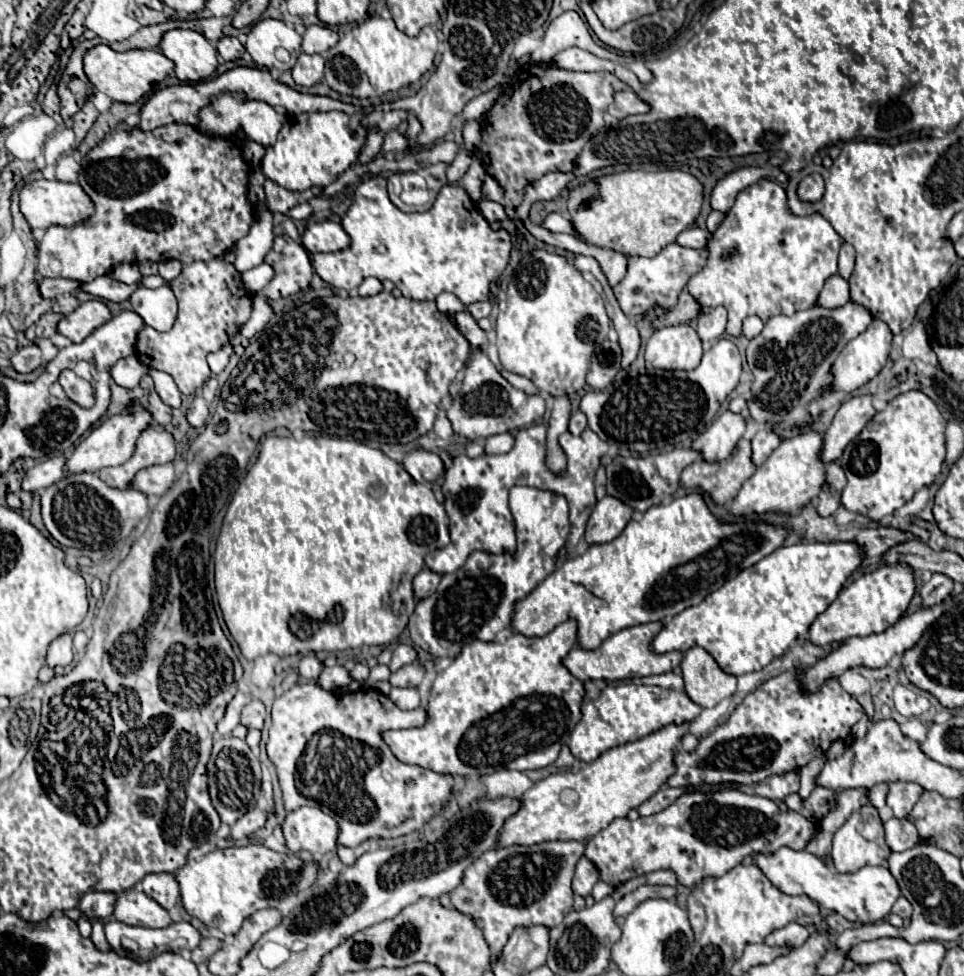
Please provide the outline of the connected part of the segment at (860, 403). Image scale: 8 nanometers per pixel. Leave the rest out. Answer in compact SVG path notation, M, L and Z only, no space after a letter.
M863 394L863 396L853 396L841 404L829 430L825 432L825 444L823 444L823 452L821 452L821 460L825 464L835 462L843 454L845 446L875 416L877 410L873 408L871 400L873 400L871 396Z

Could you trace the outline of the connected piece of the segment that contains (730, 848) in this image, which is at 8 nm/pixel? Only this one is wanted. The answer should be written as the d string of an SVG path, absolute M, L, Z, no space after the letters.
M735 788L719 790L713 794L705 792L689 792L679 796L669 808L653 816L641 816L635 822L627 818L613 820L605 830L593 836L585 848L585 856L599 868L601 880L609 886L625 884L629 878L643 876L655 870L673 870L677 874L679 884L695 886L699 880L707 876L723 876L731 868L739 866L745 856L755 854L771 854L781 846L789 846L793 850L805 850L805 844L813 838L815 824L801 816L799 812L779 812L779 806L763 796L749 796Z

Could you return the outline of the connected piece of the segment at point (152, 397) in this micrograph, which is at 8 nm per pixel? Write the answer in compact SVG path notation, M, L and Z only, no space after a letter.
M151 390L149 394L149 412L153 416L151 426L165 426L171 422L171 408L167 404L163 404L163 400L159 398L159 394L155 390Z

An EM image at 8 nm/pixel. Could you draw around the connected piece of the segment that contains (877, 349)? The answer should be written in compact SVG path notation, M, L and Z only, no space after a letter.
M871 322L871 326L865 332L861 332L855 340L851 340L843 348L843 352L837 356L835 364L831 366L833 382L831 382L829 392L853 392L853 390L861 388L865 382L869 382L871 378L875 378L887 362L891 338L893 338L893 334L885 322Z

